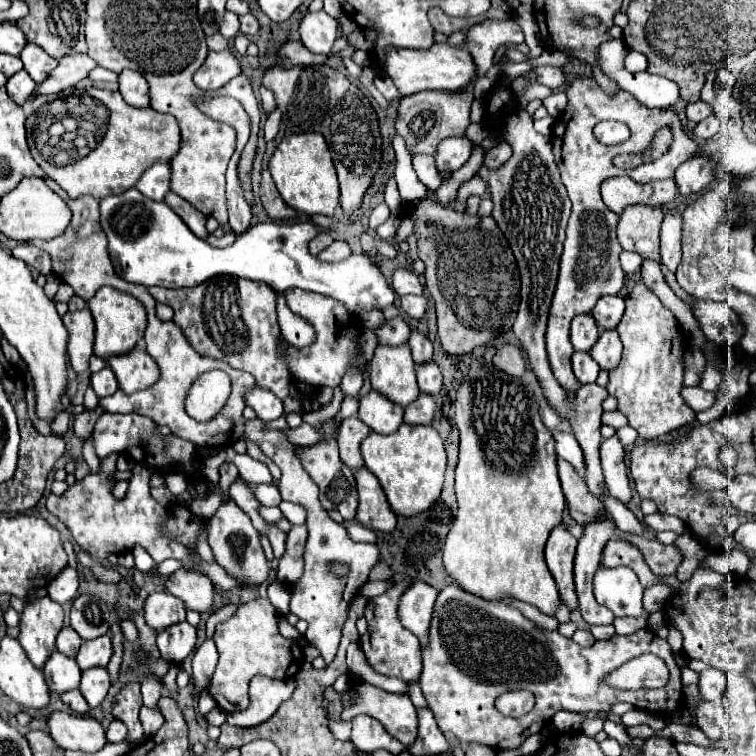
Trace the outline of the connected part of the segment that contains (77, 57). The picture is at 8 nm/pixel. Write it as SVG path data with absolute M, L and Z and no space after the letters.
M74 53L74 55L64 55L58 59L58 67L50 73L50 77L46 81L42 81L32 99L38 95L50 95L50 93L60 93L66 87L76 85L80 79L84 79L88 75L88 71L92 71L96 67L94 59L90 59L86 53Z

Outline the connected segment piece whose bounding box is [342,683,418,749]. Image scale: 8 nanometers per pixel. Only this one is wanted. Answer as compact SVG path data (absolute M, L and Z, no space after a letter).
M362 683L356 687L354 703L344 707L342 719L350 721L356 715L370 715L378 719L384 729L396 737L406 749L416 741L416 707L412 705L408 695L402 693L386 693L378 687Z

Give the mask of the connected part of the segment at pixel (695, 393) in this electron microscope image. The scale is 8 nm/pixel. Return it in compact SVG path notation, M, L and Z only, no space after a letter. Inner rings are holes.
M682 387L682 399L686 401L686 405L694 411L704 411L712 405L714 401L714 393L704 391L700 387Z

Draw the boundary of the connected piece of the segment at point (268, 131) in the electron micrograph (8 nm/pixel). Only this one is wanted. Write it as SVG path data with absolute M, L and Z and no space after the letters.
M276 109L276 111L274 111L270 117L266 117L266 121L264 121L264 141L266 141L266 143L270 143L270 141L276 137L278 125L280 125L280 111Z

